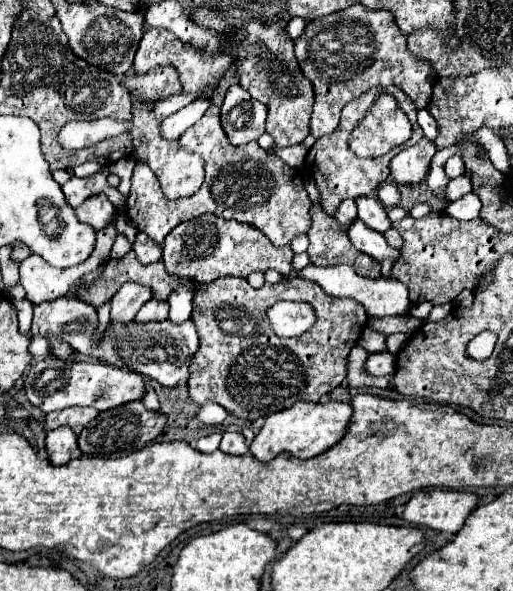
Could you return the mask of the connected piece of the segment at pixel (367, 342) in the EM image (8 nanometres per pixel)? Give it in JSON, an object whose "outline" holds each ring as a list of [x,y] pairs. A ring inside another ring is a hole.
{"outline":[[[364,329],[362,331],[362,337],[360,337],[360,341],[358,341],[358,345],[360,347],[364,347],[368,353],[382,353],[382,351],[386,351],[386,341],[384,341],[386,337],[382,337],[380,333],[374,333],[372,329]]]}

